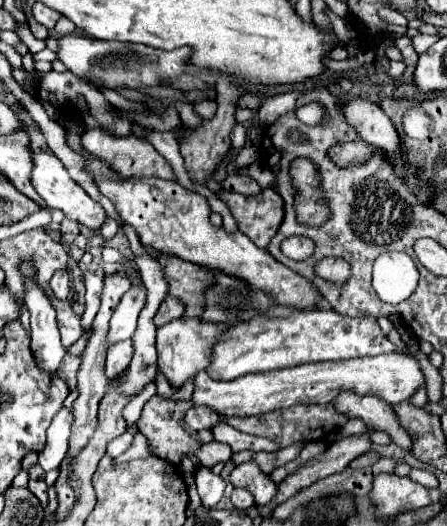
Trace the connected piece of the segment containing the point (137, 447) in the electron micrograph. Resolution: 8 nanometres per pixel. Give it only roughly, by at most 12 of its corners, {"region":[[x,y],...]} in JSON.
{"region":[[137,432],[131,448],[115,462],[151,456],[151,444]]}

